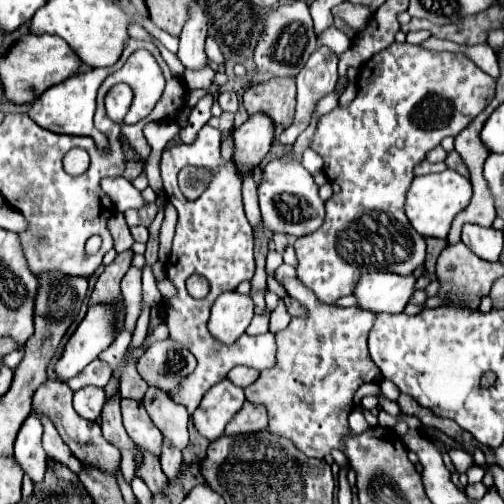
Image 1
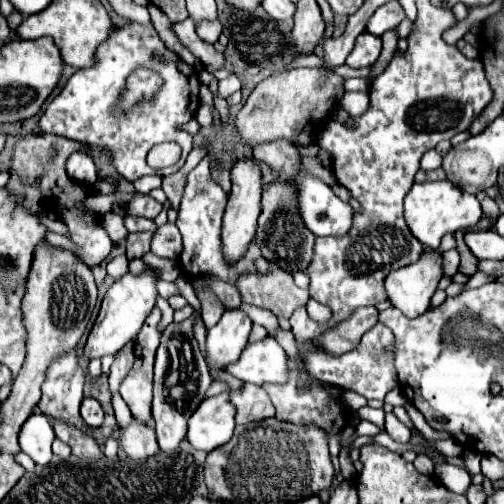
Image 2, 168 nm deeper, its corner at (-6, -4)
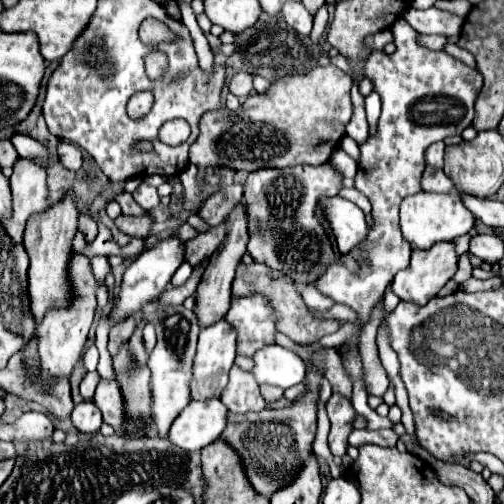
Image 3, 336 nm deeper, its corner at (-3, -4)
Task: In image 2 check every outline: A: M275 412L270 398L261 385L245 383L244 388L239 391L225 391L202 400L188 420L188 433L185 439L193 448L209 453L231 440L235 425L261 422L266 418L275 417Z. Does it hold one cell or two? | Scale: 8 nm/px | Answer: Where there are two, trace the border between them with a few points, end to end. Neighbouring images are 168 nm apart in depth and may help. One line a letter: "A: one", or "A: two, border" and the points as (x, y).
A: two, border (229, 391), (229, 399), (235, 408), (235, 424)

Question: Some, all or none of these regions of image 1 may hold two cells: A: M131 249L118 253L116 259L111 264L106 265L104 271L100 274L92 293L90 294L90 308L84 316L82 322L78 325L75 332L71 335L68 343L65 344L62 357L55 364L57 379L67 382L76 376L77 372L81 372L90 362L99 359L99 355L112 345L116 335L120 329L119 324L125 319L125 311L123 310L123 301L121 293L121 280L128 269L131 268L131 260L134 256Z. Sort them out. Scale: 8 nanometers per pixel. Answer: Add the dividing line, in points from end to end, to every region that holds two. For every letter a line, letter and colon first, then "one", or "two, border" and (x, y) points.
A: two, border (120, 303), (99, 302), (90, 305)

